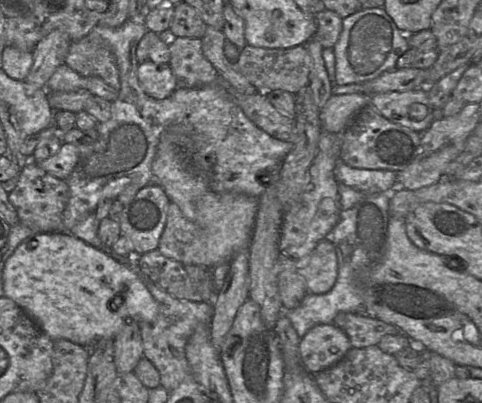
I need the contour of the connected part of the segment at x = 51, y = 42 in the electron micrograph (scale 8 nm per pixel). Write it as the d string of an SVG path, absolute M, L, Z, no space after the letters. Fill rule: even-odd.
M58 29L40 40L33 50L33 64L25 81L45 88L56 69L65 64L70 43L68 34Z

